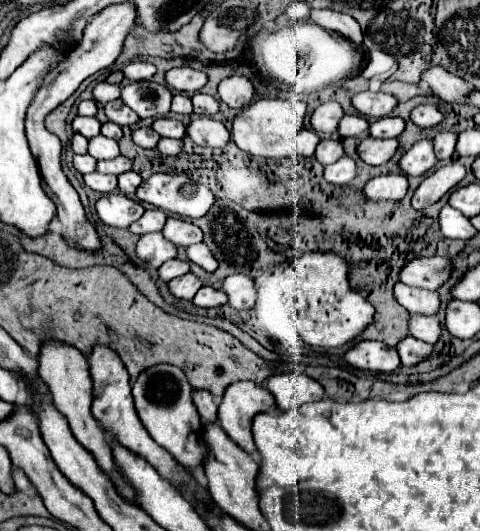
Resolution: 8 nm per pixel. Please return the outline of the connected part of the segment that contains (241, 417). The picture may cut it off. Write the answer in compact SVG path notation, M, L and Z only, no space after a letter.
M234 381L218 405L218 423L248 453L256 455L252 441L252 419L256 413L274 409L274 397L262 385L252 381Z

